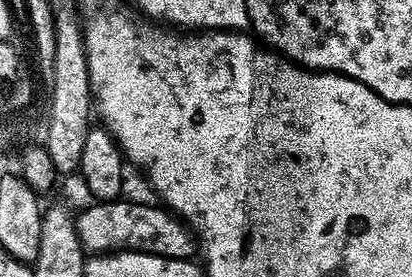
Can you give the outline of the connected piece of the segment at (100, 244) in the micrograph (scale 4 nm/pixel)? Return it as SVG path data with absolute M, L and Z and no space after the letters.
M128 198L111 199L108 201L90 202L90 207L85 207L75 215L77 236L86 252L93 255L104 255L115 251L142 251L148 255L158 255L164 259L192 260L198 254L199 244L192 227L172 211L164 206L152 207L149 203L128 203Z

